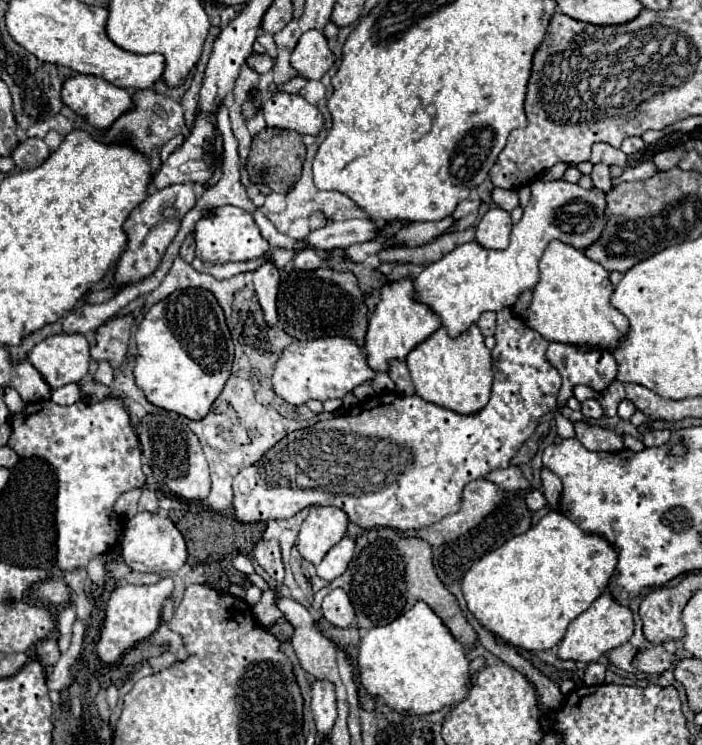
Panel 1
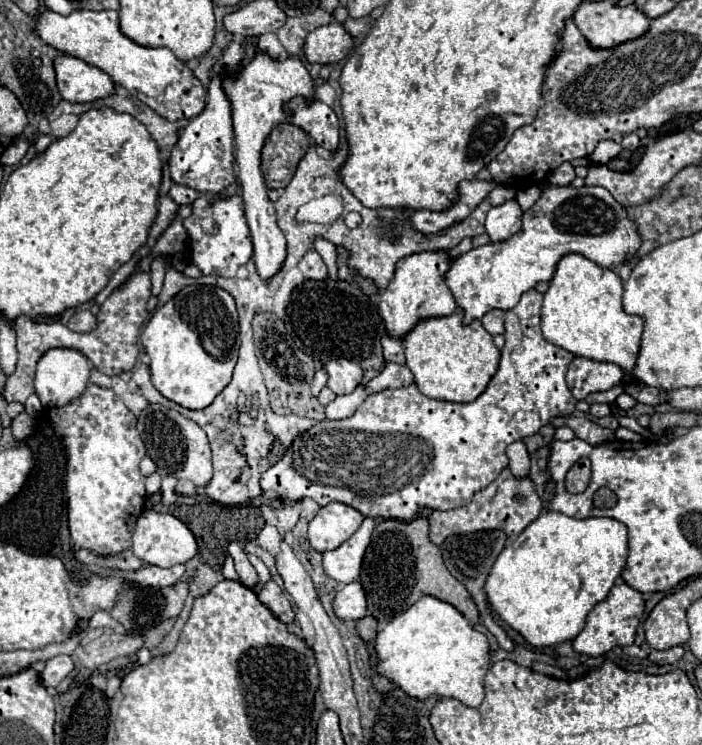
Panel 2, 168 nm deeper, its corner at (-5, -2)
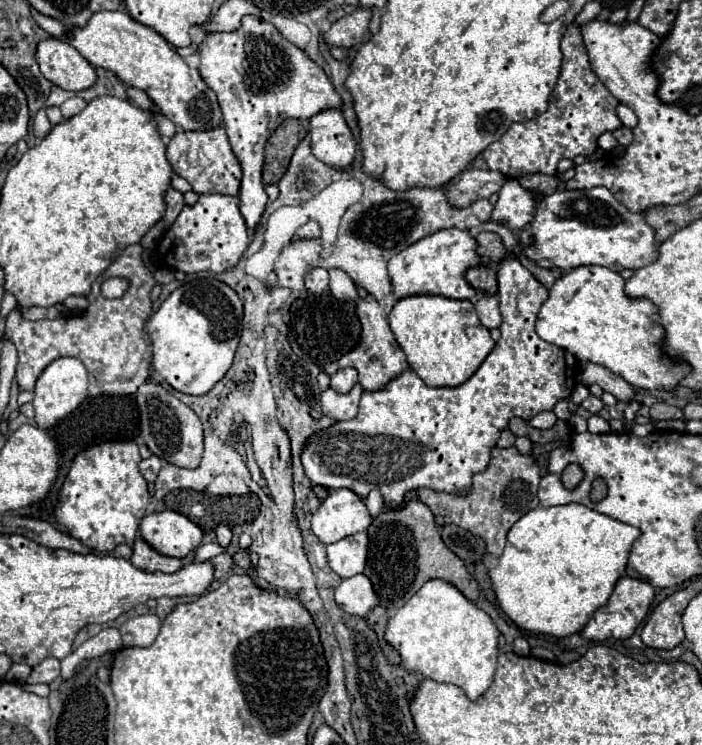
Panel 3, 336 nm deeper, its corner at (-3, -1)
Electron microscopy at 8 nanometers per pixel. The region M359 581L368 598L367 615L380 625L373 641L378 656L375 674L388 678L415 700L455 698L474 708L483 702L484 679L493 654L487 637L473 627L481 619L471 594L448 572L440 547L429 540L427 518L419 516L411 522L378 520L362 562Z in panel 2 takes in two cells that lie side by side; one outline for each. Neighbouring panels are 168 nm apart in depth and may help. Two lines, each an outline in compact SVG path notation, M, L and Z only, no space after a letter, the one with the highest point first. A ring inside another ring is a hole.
M421 516L411 522L376 522L362 562L359 581L368 598L367 615L375 618L380 626L410 609L422 596L433 596L442 602L448 602L471 625L481 621L471 594L446 569L440 547L430 542L428 519Z
M422 596L410 609L380 626L373 644L378 656L375 674L388 678L410 698L455 698L474 708L483 702L484 679L493 661L489 642L448 602Z

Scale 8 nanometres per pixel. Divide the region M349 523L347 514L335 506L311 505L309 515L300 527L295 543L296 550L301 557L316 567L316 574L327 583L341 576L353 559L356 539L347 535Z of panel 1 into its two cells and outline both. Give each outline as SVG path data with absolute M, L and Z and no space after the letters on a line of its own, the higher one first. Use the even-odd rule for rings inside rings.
M335 506L309 507L309 515L299 530L295 547L301 557L318 566L327 552L347 535L349 517Z
M346 535L338 544L335 544L333 548L327 552L323 561L316 566L316 574L326 580L327 583L331 583L332 580L336 580L345 572L349 567L350 560L353 559L354 549L356 545L356 539Z

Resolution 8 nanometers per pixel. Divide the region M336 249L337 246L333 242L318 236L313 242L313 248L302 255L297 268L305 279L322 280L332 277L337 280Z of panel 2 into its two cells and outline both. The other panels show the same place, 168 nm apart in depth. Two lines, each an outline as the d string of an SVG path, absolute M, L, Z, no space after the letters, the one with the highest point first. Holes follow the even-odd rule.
M318 236L313 242L313 248L316 249L316 252L322 256L322 260L326 263L329 277L332 277L333 280L337 280L337 257L335 253L337 246L335 246L333 242L326 240L323 236Z
M311 248L302 255L297 268L300 269L305 279L322 280L329 277L328 267L315 248Z

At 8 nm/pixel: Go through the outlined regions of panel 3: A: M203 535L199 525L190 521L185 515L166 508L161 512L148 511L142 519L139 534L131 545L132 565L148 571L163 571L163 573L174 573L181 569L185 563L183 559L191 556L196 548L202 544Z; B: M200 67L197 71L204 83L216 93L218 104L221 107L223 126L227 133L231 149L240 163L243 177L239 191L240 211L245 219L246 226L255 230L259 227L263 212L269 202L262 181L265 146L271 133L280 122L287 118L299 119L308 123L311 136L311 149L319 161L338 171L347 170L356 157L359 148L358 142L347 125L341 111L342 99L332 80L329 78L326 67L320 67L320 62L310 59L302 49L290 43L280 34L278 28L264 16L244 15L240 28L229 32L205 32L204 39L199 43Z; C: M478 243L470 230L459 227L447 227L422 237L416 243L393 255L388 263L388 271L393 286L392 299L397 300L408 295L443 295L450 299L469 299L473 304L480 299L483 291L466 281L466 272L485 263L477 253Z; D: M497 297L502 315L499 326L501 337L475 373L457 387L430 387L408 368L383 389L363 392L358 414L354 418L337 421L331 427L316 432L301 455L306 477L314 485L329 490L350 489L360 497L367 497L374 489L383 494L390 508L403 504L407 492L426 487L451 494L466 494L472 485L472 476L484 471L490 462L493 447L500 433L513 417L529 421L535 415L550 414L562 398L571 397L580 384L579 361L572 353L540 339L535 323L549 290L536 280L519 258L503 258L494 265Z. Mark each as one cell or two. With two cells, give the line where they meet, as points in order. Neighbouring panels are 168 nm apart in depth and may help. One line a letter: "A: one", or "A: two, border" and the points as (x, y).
A: two, border (138, 535), (160, 553), (176, 556), (182, 560)
B: two, border (340, 109), (328, 108), (321, 110), (308, 122)
C: one
D: one

